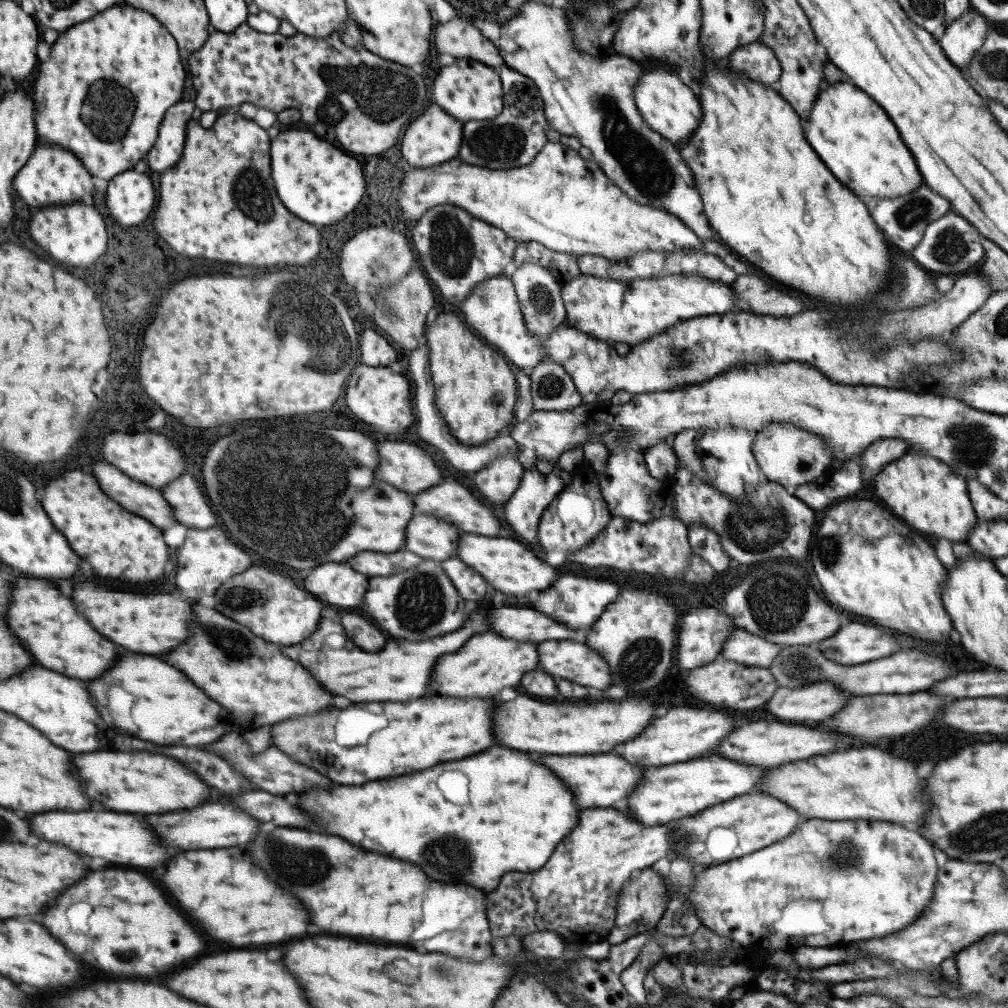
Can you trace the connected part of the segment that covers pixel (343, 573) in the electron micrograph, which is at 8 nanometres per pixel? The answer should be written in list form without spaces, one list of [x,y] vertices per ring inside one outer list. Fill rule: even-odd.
[[[321,564],[303,578],[303,588],[321,602],[341,608],[341,612],[349,612],[349,608],[358,612],[361,596],[367,588],[367,576],[343,564]]]

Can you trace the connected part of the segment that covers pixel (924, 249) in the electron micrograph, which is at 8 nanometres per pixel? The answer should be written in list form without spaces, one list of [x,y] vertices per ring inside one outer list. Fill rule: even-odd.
[[[947,212],[924,228],[921,240],[909,252],[919,266],[923,266],[926,270],[933,270],[934,276],[940,274],[955,276],[979,264],[979,260],[984,257],[980,237],[975,228],[964,218],[953,212]]]

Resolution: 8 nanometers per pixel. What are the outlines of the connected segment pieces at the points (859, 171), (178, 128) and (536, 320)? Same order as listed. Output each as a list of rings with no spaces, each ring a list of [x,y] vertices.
[[[851,82],[823,83],[813,103],[809,122],[803,121],[806,141],[829,168],[829,172],[857,196],[897,198],[921,186],[913,156],[901,142],[887,114]]]
[[[179,102],[167,108],[159,124],[157,140],[147,154],[147,164],[151,170],[167,170],[179,160],[185,142],[185,122],[191,118],[193,110],[193,102]]]
[[[524,262],[517,265],[508,279],[512,282],[526,329],[536,338],[544,340],[550,336],[558,324],[564,321],[566,315],[560,297],[561,282],[556,280],[546,268],[534,262]]]

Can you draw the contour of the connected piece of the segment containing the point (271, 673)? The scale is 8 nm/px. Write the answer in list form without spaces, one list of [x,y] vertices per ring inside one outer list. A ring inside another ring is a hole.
[[[191,604],[191,626],[189,626],[189,636],[173,648],[171,652],[163,654],[163,660],[171,664],[173,668],[181,670],[197,688],[203,690],[211,700],[221,704],[231,716],[243,726],[261,726],[261,724],[275,724],[291,716],[305,716],[313,714],[319,710],[329,708],[331,696],[303,670],[303,666],[291,662],[289,658],[281,654],[277,644],[261,640],[247,632],[241,624],[225,618],[223,614],[215,612],[213,608],[205,608],[201,604]]]

